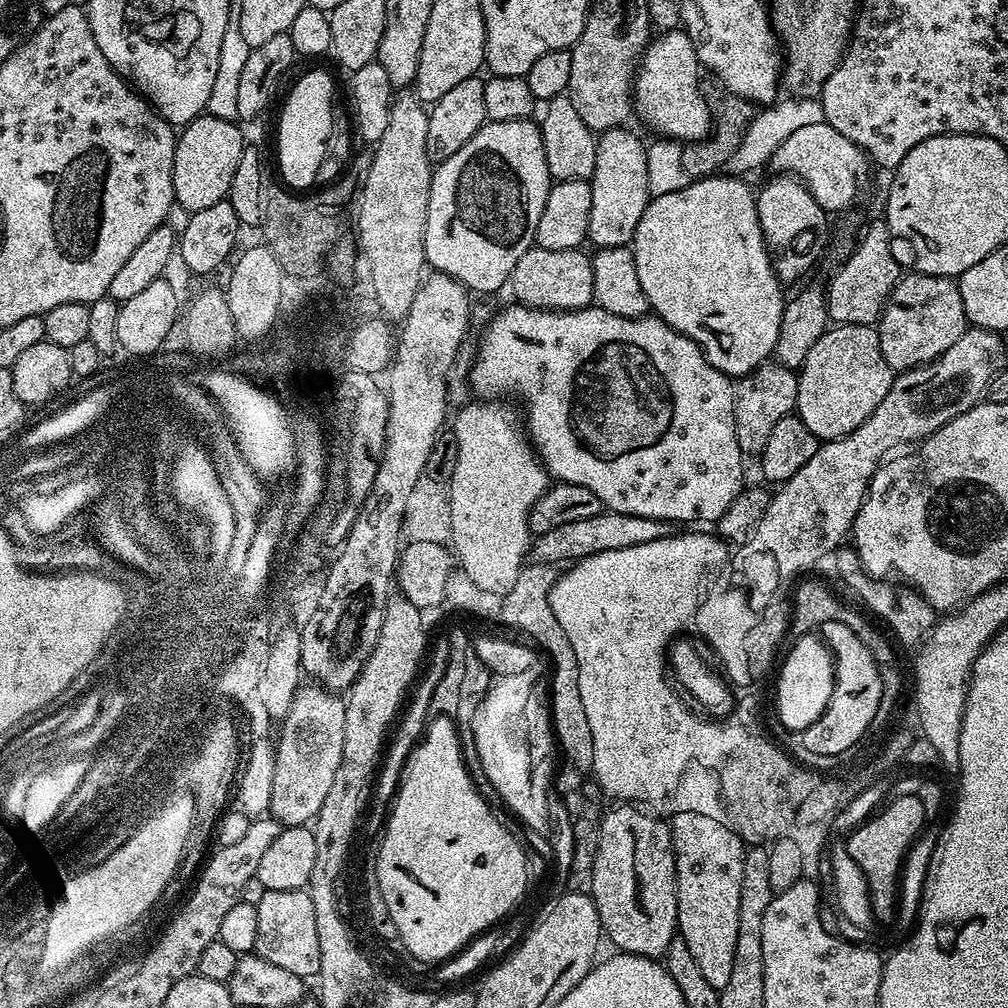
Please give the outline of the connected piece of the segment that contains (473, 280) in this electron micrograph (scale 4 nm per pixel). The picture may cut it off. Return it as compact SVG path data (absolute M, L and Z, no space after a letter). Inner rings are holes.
M535 119L488 120L458 154L435 165L426 214L425 261L473 293L503 289L518 258L536 243L538 218L553 183Z

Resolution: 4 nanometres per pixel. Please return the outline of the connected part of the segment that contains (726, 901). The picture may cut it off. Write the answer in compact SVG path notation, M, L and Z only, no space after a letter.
M677 814L670 820L673 853L676 855L676 898L678 936L690 950L695 965L711 986L724 988L734 967L734 946L738 943L738 898L742 890L742 862L740 844L731 832L724 831L704 816Z

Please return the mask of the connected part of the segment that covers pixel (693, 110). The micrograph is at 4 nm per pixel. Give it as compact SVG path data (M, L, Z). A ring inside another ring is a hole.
M664 30L659 35L657 40L649 39L632 81L635 115L649 124L657 137L677 142L702 140L714 127L714 112L708 109L708 100L700 89L700 60L687 32Z

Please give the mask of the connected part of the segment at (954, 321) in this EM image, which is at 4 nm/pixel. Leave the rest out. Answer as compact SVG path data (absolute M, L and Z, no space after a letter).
M921 272L901 275L900 281L889 294L888 302L878 321L882 358L886 358L893 373L908 372L911 368L928 364L946 354L946 350L950 350L950 346L954 346L954 342L958 342L958 338L962 338L962 334L968 331L969 327L966 306L962 306L960 286L953 277L927 276Z

